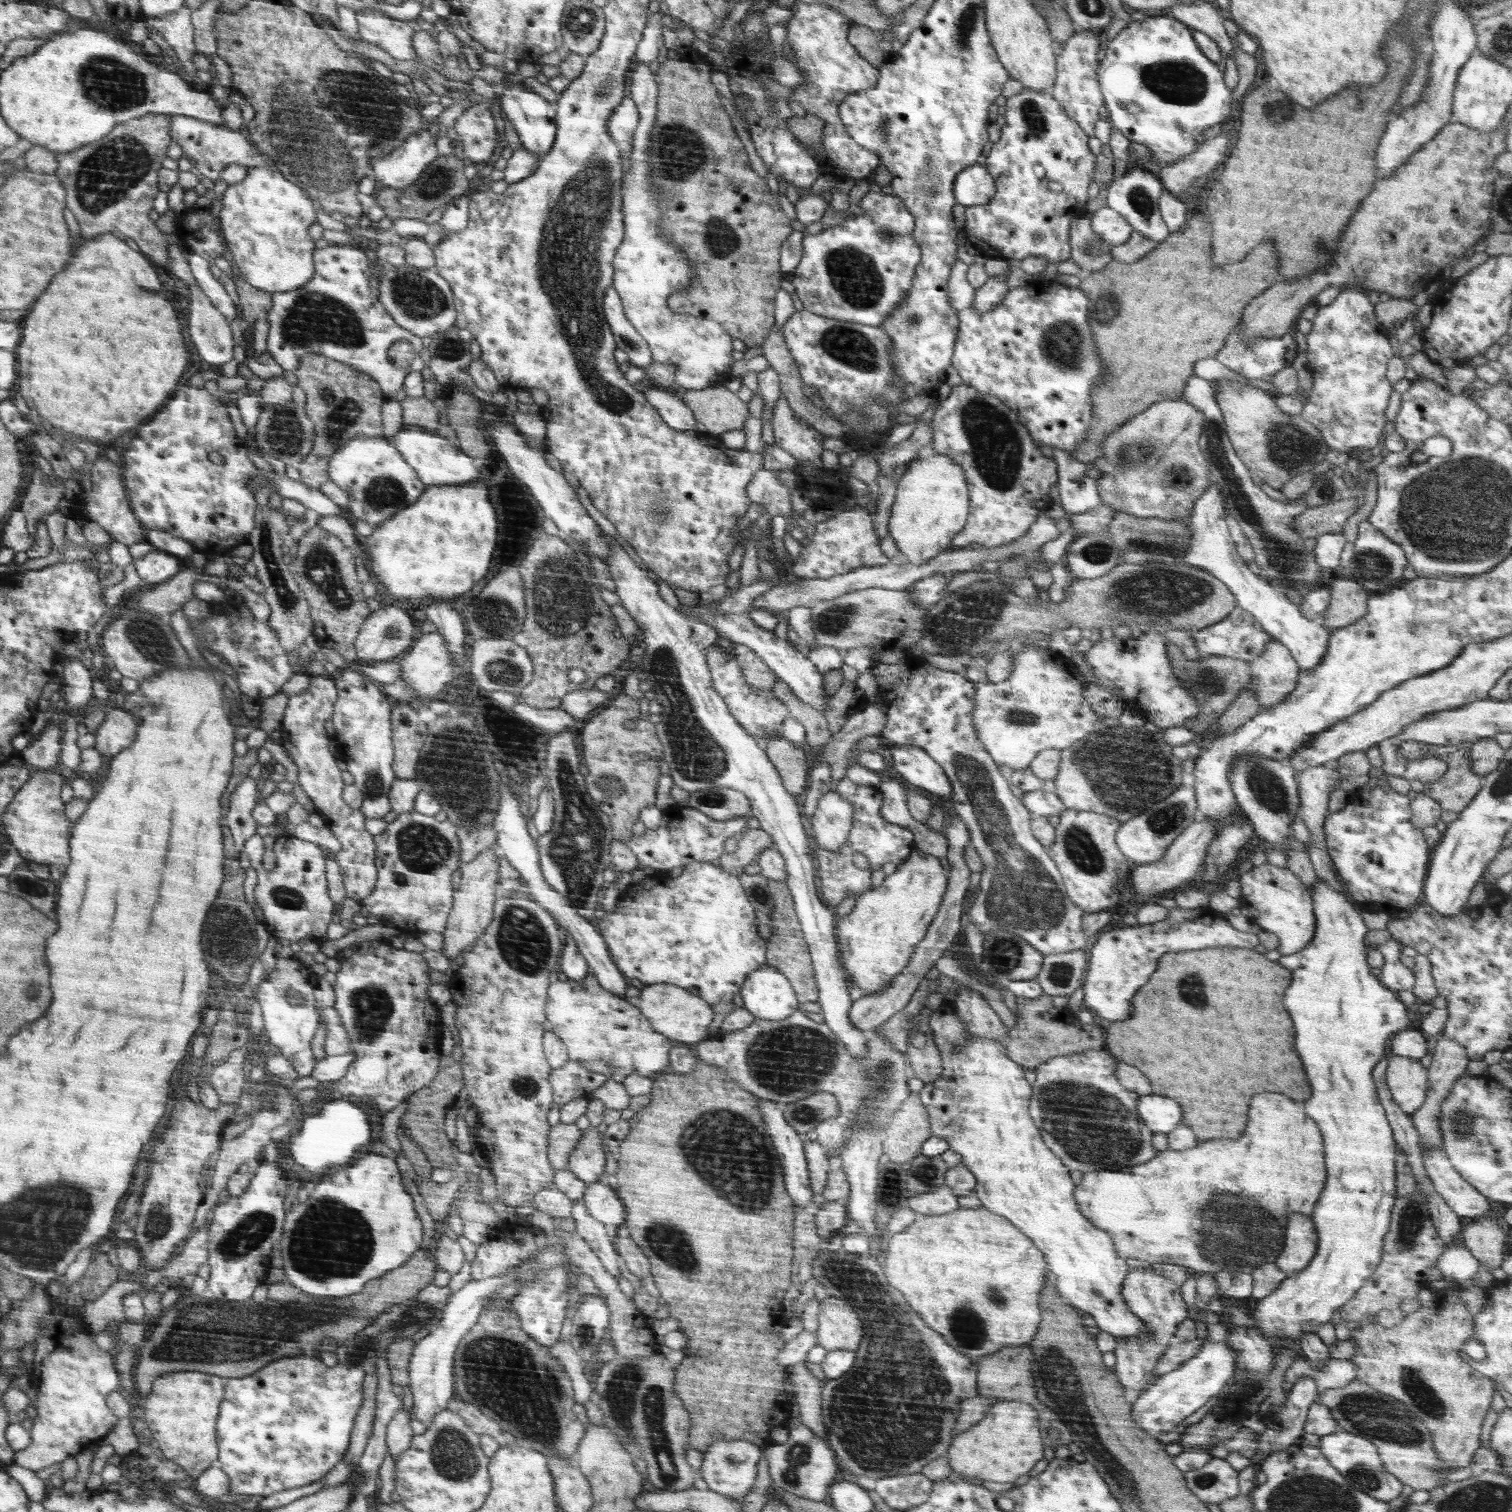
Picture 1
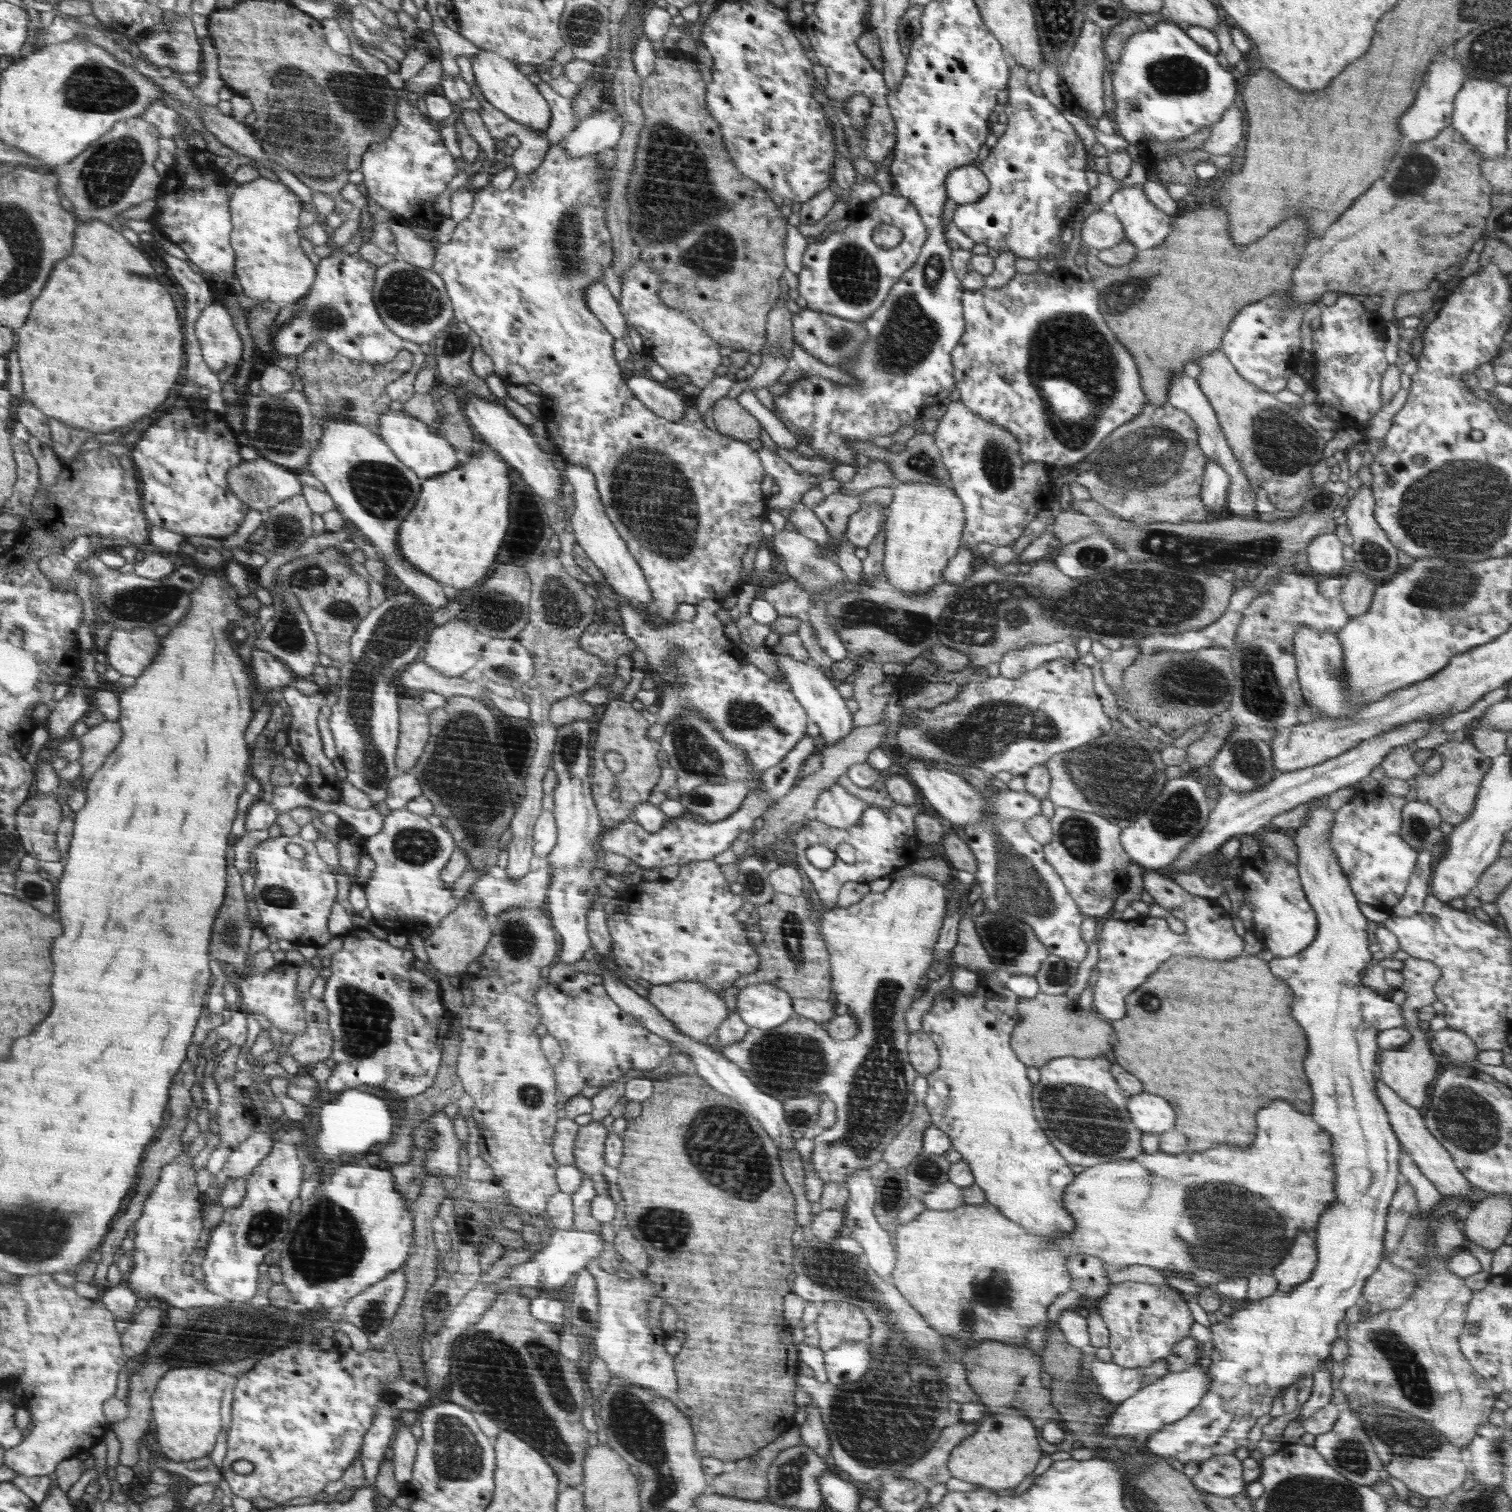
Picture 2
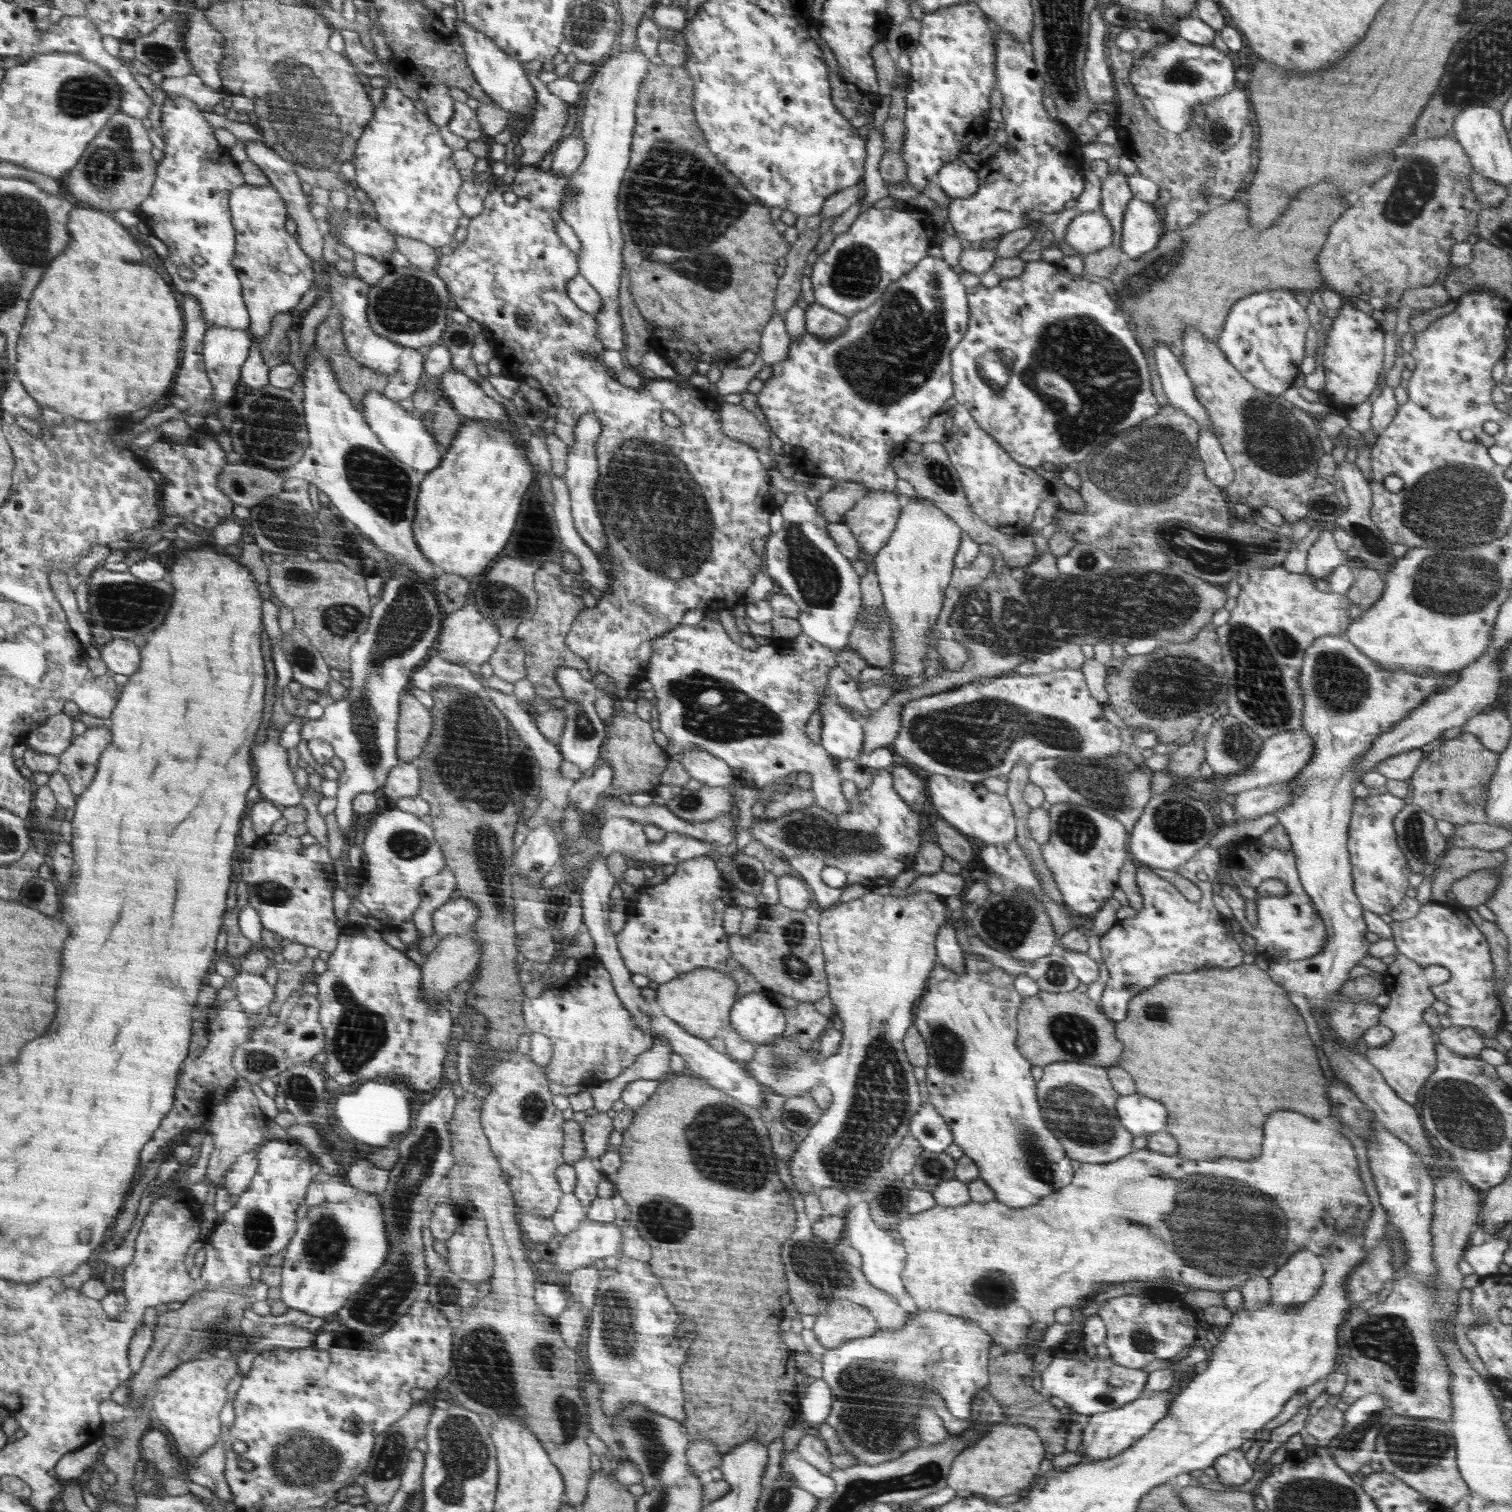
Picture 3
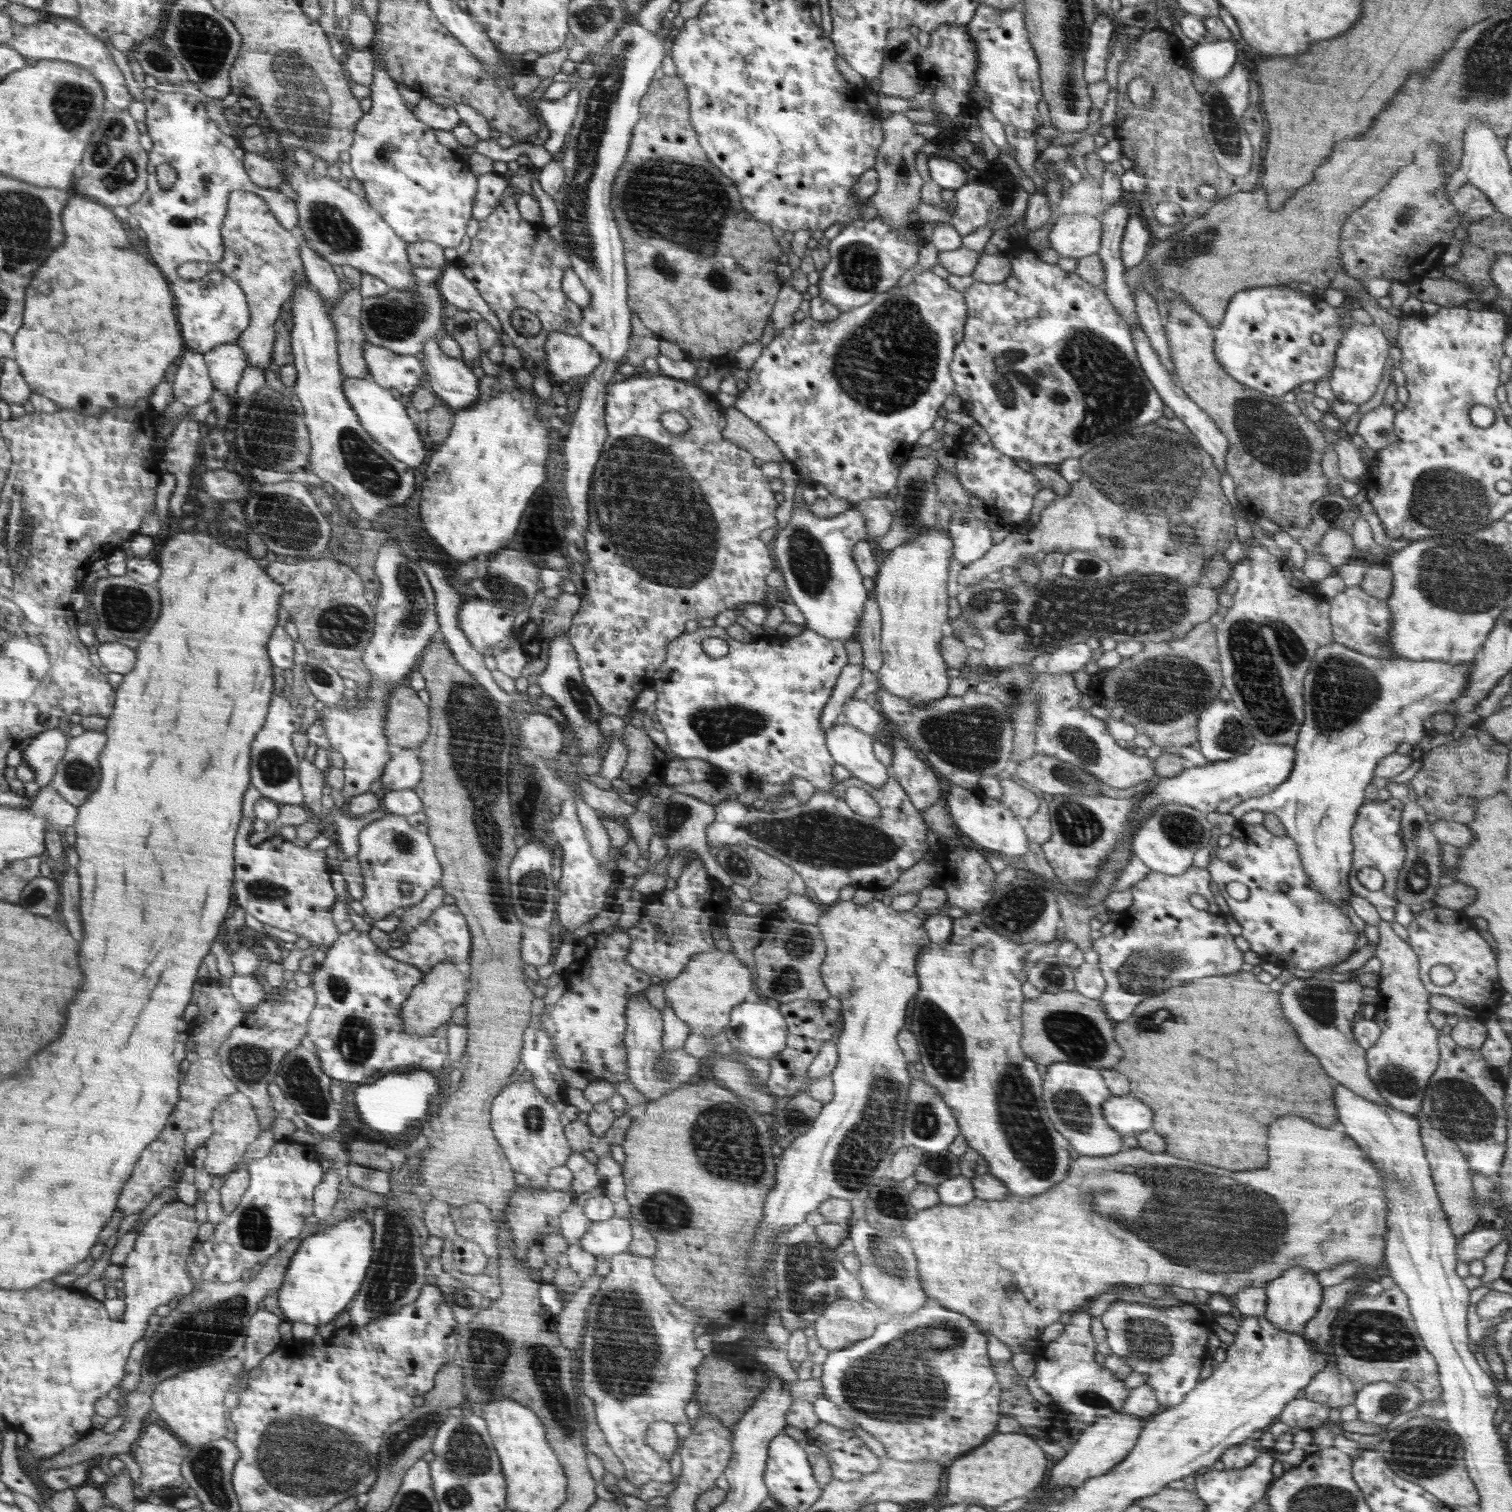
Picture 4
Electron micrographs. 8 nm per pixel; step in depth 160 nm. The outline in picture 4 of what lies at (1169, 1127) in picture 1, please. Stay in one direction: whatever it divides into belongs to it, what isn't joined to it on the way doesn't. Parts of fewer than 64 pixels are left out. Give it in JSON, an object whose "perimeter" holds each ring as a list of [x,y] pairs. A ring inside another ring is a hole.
{"perimeter":[[[1132,1092],[1124,1096],[1111,1096],[1101,1106],[1107,1123],[1124,1137],[1133,1137],[1136,1132],[1148,1131],[1152,1124],[1152,1110],[1132,1098]]]}

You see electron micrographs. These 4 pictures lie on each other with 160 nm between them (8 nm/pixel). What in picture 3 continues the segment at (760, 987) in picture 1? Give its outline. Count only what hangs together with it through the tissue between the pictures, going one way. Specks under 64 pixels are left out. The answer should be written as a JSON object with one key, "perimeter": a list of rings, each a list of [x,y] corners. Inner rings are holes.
{"perimeter":[[[747,994],[731,1008],[730,1024],[752,1044],[779,1039],[787,1029],[786,1012],[769,994]]]}

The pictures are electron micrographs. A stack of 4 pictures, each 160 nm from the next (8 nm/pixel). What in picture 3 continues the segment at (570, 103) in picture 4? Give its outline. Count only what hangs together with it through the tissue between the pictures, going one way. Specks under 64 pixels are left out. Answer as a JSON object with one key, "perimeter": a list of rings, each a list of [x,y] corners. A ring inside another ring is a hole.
{"perimeter":[[[540,71],[527,74],[530,84],[536,88],[533,123],[521,126],[525,131],[518,133],[517,138],[524,150],[519,163],[529,167],[540,162],[554,144],[563,140],[562,130],[566,124],[569,103],[546,90],[546,84],[544,86],[538,79]]]}

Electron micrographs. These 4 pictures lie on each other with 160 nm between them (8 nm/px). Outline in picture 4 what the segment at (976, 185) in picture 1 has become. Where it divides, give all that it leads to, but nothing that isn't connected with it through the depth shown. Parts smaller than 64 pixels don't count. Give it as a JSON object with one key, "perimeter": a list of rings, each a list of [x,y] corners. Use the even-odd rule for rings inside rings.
{"perimeter":[[[929,149],[928,170],[931,179],[942,189],[956,190],[966,186],[966,172],[962,166],[947,157],[940,157]]]}

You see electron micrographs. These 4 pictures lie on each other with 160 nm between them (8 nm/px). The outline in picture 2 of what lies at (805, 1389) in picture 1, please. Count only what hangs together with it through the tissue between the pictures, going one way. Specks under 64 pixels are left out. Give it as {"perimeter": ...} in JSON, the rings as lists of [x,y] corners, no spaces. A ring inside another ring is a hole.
{"perimeter":[[[811,1401],[805,1405],[807,1412],[806,1422],[799,1427],[801,1442],[807,1444],[808,1448],[815,1449],[824,1460],[830,1459],[831,1448],[829,1436],[825,1429],[819,1408]]]}

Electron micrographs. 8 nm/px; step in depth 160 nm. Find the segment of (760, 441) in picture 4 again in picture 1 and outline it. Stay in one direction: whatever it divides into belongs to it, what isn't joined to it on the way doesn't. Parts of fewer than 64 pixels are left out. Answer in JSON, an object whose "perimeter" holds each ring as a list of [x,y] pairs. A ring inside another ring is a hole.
{"perimeter":[[[724,384],[703,390],[687,390],[682,402],[692,410],[694,418],[706,427],[706,434],[719,436],[729,430],[743,430],[749,408]]]}

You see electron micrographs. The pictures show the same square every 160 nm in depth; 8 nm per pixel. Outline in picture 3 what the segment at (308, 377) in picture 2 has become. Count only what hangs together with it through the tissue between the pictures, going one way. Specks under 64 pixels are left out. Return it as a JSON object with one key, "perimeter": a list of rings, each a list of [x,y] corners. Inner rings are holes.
{"perimeter":[[[330,313],[324,323],[316,328],[314,347],[331,361],[332,370],[335,372],[336,380],[339,381],[339,387],[351,398],[351,401],[354,402],[355,407],[361,413],[364,412],[367,395],[370,395],[371,392],[382,394],[386,391],[386,386],[390,380],[383,373],[376,372],[374,369],[368,368],[367,365],[360,364],[360,361],[357,361],[348,352],[346,338],[342,332],[342,321],[338,313]]]}

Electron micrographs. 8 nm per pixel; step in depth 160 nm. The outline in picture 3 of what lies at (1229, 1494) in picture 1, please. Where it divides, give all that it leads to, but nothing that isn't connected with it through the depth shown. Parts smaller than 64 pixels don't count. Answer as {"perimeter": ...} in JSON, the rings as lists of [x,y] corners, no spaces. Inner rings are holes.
{"perimeter":[[[1234,1449],[1219,1456],[1214,1461],[1212,1468],[1218,1472],[1214,1480],[1228,1487],[1248,1482],[1255,1471],[1248,1465],[1242,1449]]]}

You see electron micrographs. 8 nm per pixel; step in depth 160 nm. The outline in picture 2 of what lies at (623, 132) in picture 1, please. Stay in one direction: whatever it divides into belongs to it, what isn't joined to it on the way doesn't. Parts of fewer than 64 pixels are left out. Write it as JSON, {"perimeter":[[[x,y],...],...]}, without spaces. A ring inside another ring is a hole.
{"perimeter":[[[610,107],[602,113],[578,119],[574,130],[563,140],[570,157],[593,154],[614,148],[622,134],[622,118]]]}

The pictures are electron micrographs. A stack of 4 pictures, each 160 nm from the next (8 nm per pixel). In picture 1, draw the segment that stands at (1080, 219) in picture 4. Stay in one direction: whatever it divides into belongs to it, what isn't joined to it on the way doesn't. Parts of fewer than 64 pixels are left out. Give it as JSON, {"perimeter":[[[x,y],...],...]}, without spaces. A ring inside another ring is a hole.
{"perimeter":[[[1102,207],[1090,215],[1092,230],[1098,239],[1107,245],[1119,245],[1127,242],[1134,234],[1133,225],[1115,209]]]}

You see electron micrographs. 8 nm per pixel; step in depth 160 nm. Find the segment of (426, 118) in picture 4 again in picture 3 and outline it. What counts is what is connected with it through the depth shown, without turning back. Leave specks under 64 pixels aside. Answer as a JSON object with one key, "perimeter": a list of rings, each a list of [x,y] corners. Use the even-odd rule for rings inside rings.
{"perimeter":[[[445,82],[430,83],[424,86],[419,106],[428,118],[438,127],[447,126],[454,114],[453,99],[448,95]]]}

